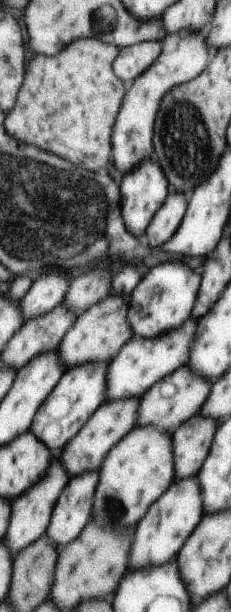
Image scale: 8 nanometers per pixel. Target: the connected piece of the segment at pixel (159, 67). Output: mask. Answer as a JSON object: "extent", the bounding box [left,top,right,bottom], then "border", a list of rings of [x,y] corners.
{"extent":[113,30,211,174],"border":[[[181,30],[177,34],[165,35],[159,41],[163,49],[160,56],[130,82],[129,90],[125,92],[121,116],[117,116],[117,124],[113,124],[113,166],[121,174],[133,170],[141,160],[153,154],[151,126],[163,94],[177,84],[189,82],[208,66],[211,52],[205,44],[205,38],[198,33]]]}

